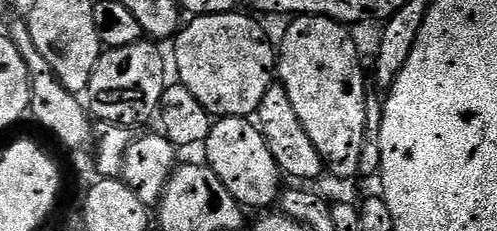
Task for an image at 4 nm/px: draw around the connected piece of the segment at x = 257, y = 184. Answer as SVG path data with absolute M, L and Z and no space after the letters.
M223 116L215 119L210 125L204 151L206 151L205 163L214 171L216 178L224 182L228 194L232 194L232 198L236 198L243 209L262 208L258 210L266 210L269 209L266 208L269 204L279 203L280 193L284 188L284 183L282 184L284 176L279 172L276 158L272 158L272 150L268 150L268 142L264 142L257 123L251 122L244 116Z

